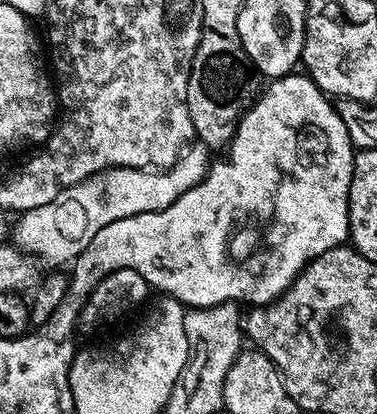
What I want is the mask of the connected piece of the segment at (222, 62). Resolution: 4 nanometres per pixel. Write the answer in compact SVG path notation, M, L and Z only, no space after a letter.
M201 26L199 46L188 76L187 108L196 139L211 150L221 150L228 145L241 117L252 108L257 97L252 75L253 67L249 55L243 50L239 32L233 32L233 28Z

